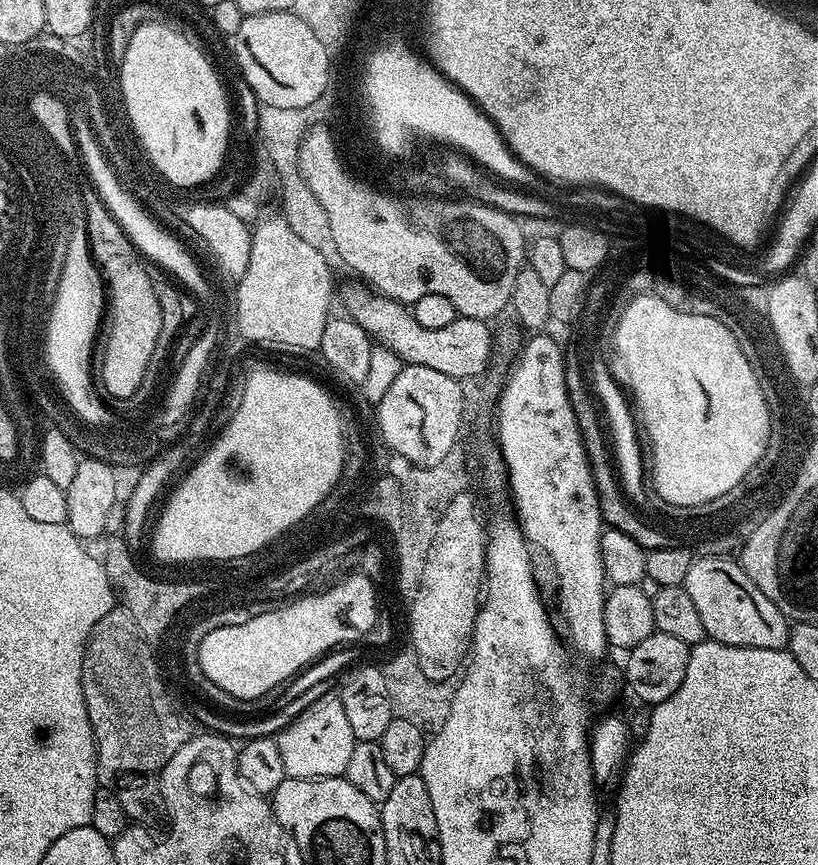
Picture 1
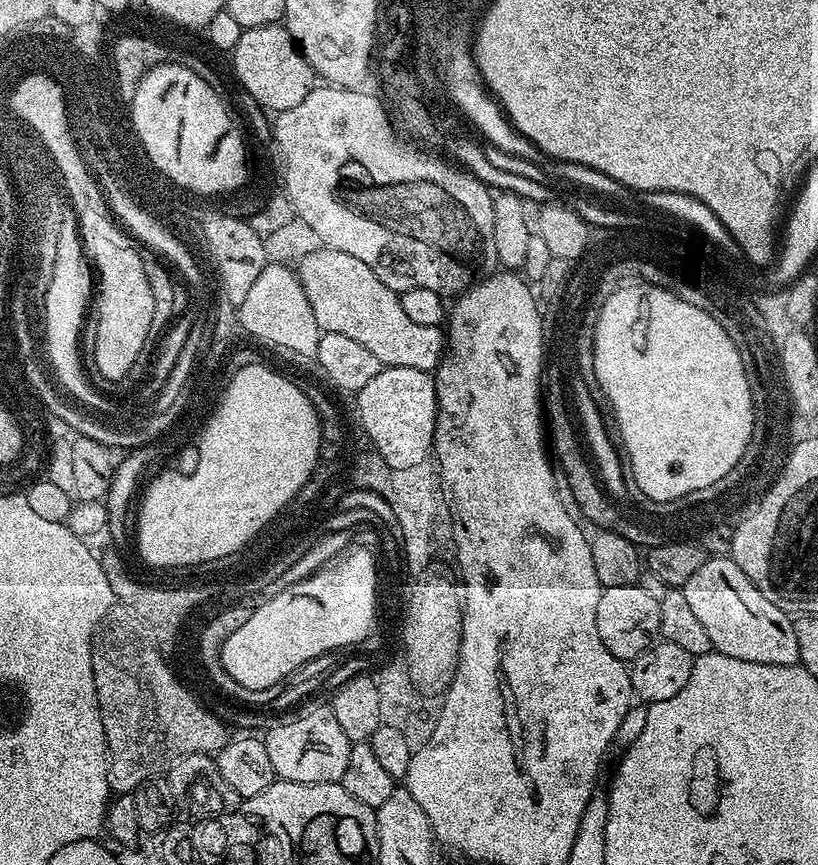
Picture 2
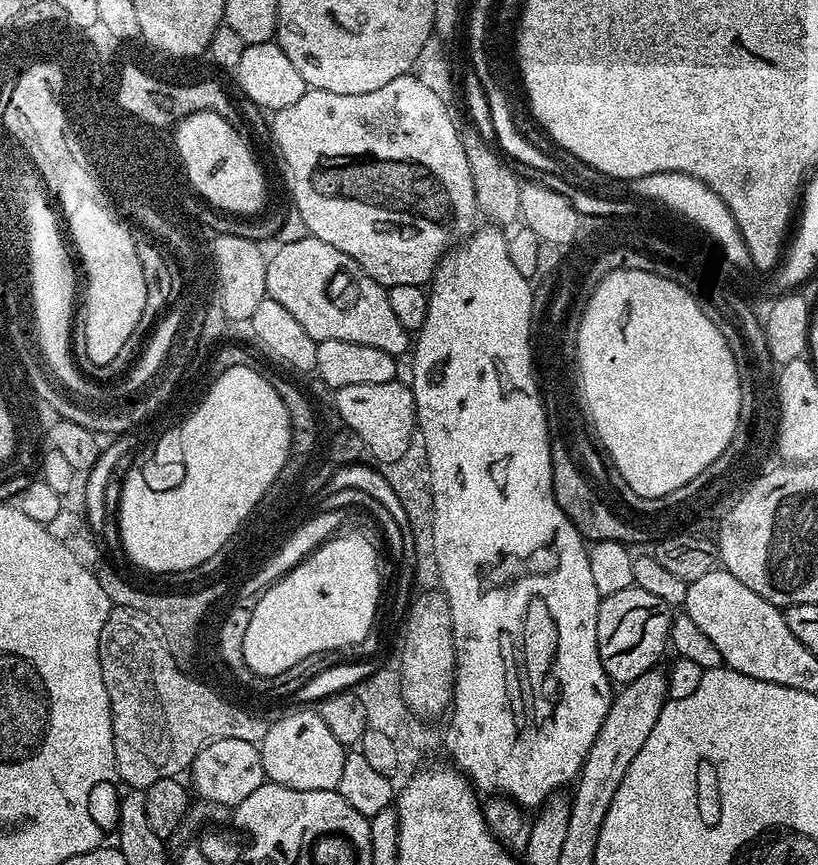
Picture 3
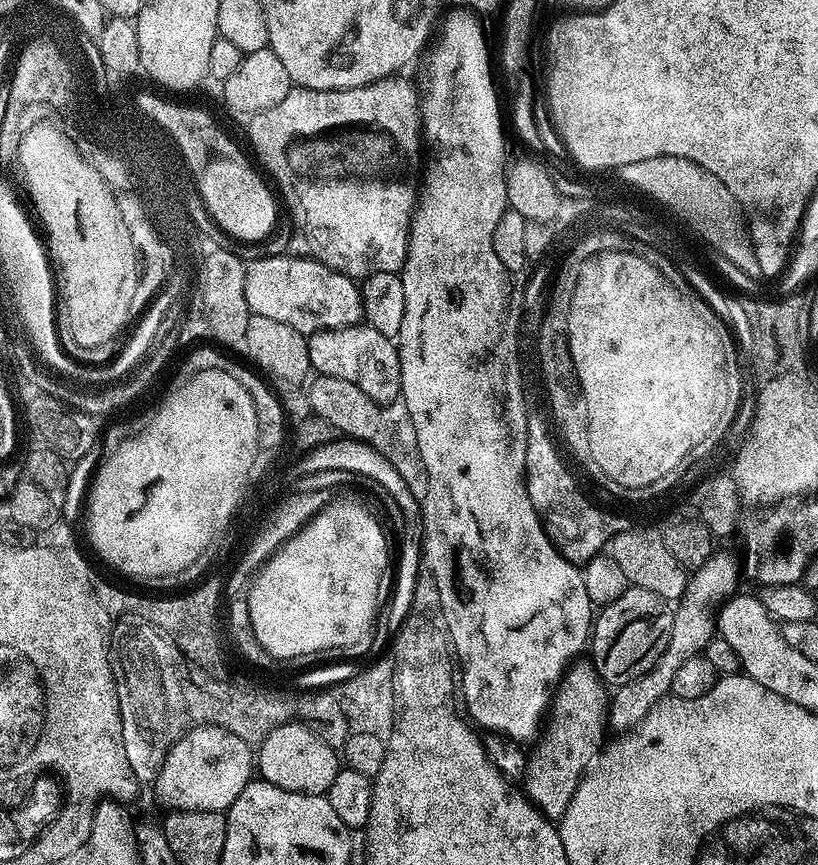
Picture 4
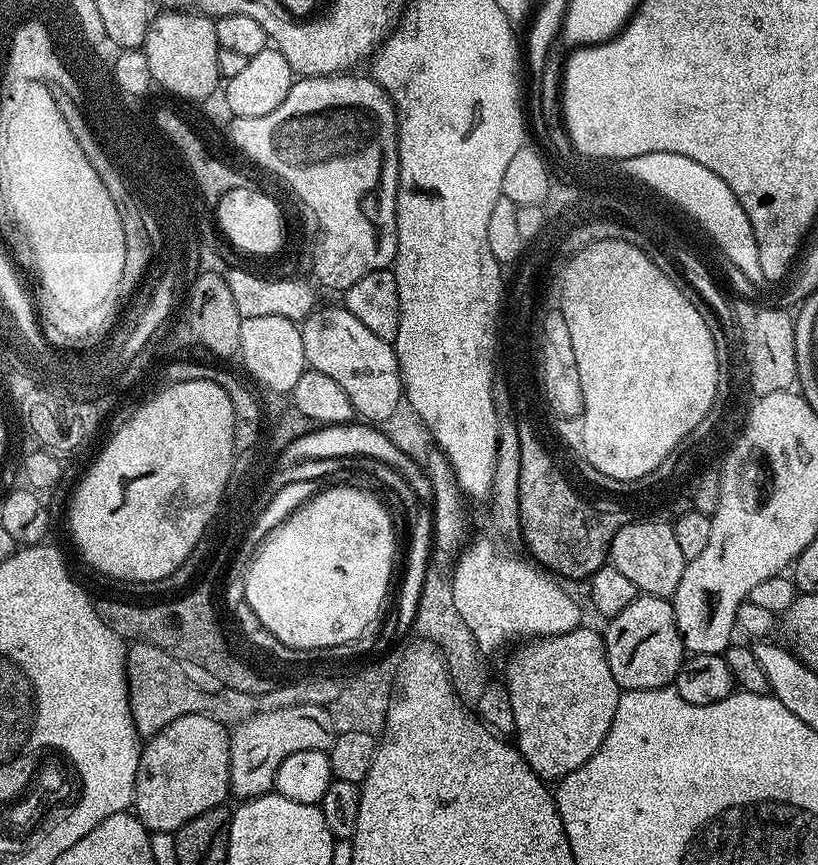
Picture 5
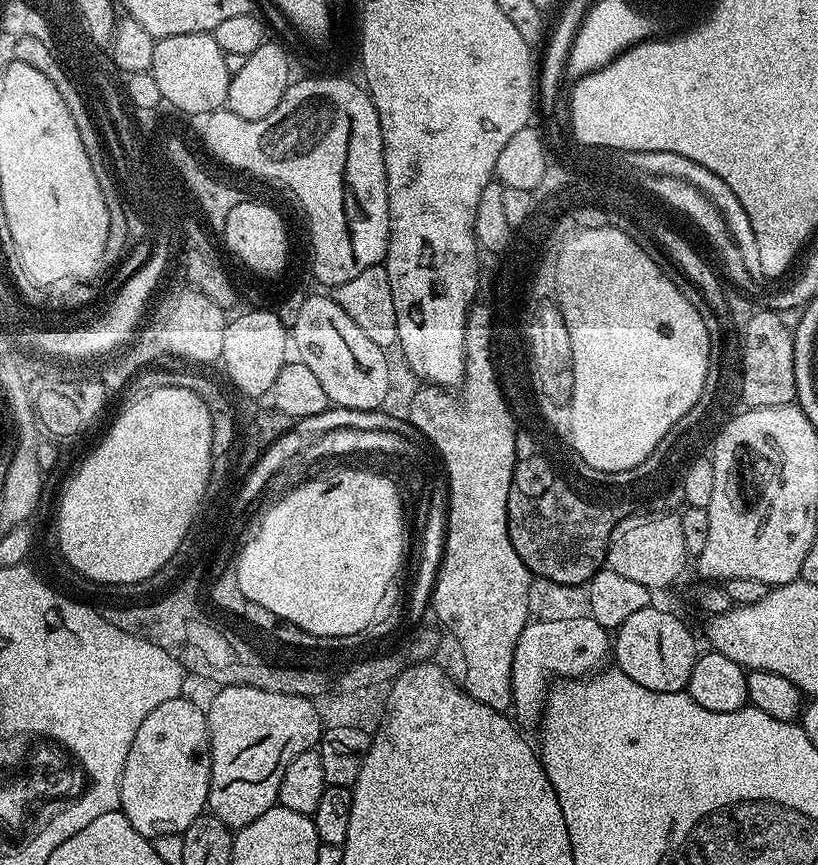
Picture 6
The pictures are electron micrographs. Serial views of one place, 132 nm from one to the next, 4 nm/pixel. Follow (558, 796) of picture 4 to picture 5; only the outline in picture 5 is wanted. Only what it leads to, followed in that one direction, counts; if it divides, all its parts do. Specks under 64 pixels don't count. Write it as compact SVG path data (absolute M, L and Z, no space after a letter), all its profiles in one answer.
M581 626L570 630L566 634L558 634L557 636L542 636L533 639L525 648L520 648L512 656L512 661L508 664L508 681L506 687L508 689L508 697L510 698L510 706L514 710L514 733L515 747L520 749L522 758L530 766L530 770L534 770L534 774L538 774L541 780L545 782L559 782L564 777L569 776L574 770L578 770L588 761L591 756L600 749L602 742L606 738L606 734L610 730L610 726L614 722L614 714L618 710L618 702L620 701L621 687L614 678L614 674L610 674L610 662L606 658L606 646L604 645L603 635L592 628Z

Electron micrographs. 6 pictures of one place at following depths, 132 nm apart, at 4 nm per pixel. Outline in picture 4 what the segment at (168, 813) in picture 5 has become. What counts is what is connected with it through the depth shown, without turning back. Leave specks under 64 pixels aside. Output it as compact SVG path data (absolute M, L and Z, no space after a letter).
M204 724L201 728L190 730L170 750L162 770L154 781L154 789L160 800L171 809L184 811L214 811L227 813L228 807L242 794L242 790L254 778L253 745L242 742L238 734L230 734L230 730L219 728L213 724Z

